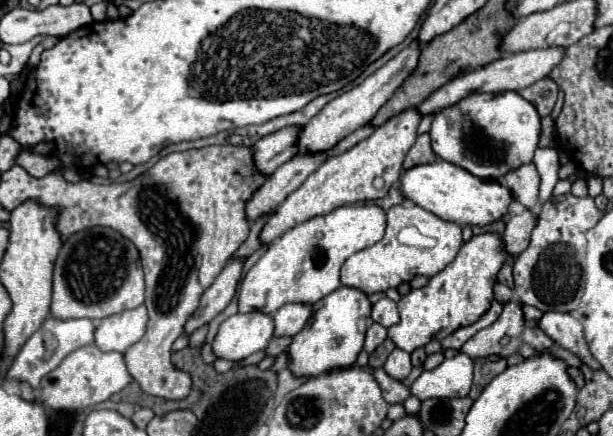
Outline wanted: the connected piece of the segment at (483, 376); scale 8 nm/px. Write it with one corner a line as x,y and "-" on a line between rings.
476,359
474,361
474,383
470,389
470,397
476,399
482,389
498,375
506,369
506,359
498,359
498,361
490,361
490,359

